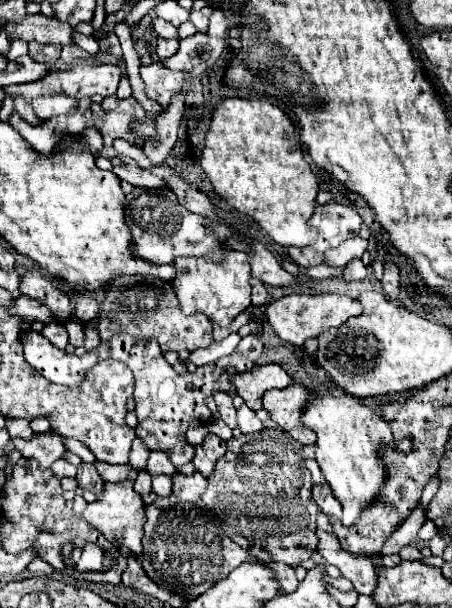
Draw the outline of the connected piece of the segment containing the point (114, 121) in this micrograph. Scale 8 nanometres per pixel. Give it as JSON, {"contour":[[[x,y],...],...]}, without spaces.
{"contour":[[[112,98],[106,100],[104,104],[106,104],[106,118],[96,122],[98,130],[104,136],[104,146],[112,146],[112,140],[116,140],[116,138],[124,138],[124,140],[128,140],[132,144],[142,146],[142,140],[138,136],[130,134],[130,130],[128,130],[130,118],[144,118],[146,116],[142,112],[142,108],[134,102],[134,98],[124,100],[124,108],[112,106]]]}

